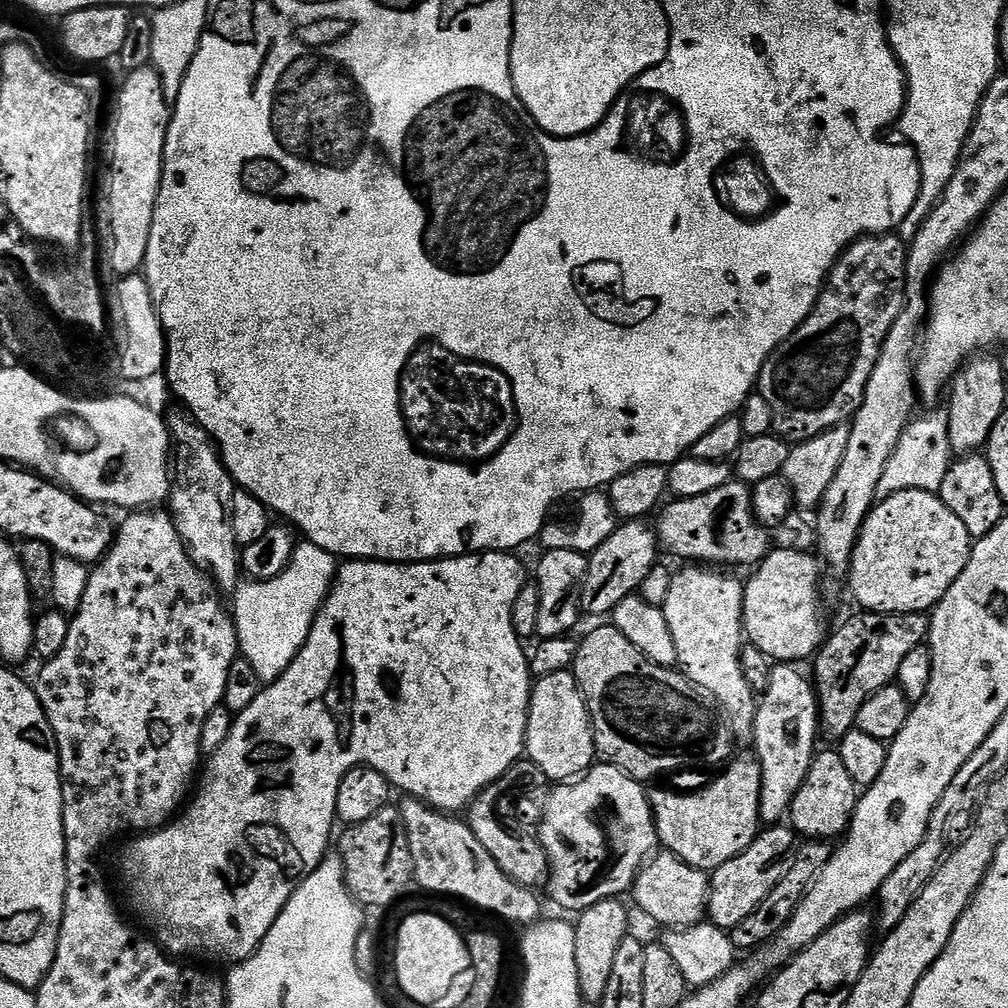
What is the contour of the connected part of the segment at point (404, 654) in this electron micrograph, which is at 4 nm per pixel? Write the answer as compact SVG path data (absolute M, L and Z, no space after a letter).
M471 552L469 556L450 556L443 560L422 560L419 564L391 564L385 560L348 560L341 563L336 570L336 581L332 583L332 589L328 591L328 597L324 599L324 605L321 606L320 612L314 618L314 626L310 630L310 634L306 638L304 645L298 650L298 654L294 658L294 662L290 662L290 666L284 671L277 680L271 681L267 686L261 687L258 698L254 698L254 702L250 702L250 706L246 706L246 710L235 713L232 721L232 729L226 742L222 743L220 749L210 756L206 767L203 769L202 775L199 777L198 783L194 788L194 795L187 801L186 807L171 822L162 828L157 828L147 834L140 834L135 837L133 844L128 844L124 848L124 853L120 856L120 880L128 887L128 900L132 903L132 908L148 923L151 935L157 944L164 949L167 955L173 958L184 958L180 956L209 956L212 960L232 960L231 962L239 962L246 960L248 957L256 953L262 941L266 938L266 934L270 930L270 926L274 926L274 922L278 918L280 911L286 906L286 902L290 902L290 898L294 894L294 890L301 884L317 866L329 855L328 839L332 836L332 824L337 823L336 818L336 795L338 794L338 786L342 782L342 778L350 771L361 766L371 766L374 770L378 770L388 779L389 785L393 789L401 788L403 795L415 800L421 800L431 805L432 808L439 809L440 812L449 814L460 814L467 809L468 805L475 800L479 792L489 788L490 785L503 781L506 773L511 768L517 767L525 755L524 739L526 738L526 726L528 725L528 703L532 697L532 686L534 677L531 667L524 666L521 672L516 672L516 660L508 652L500 652L504 648L504 644L500 640L517 639L514 630L514 601L518 598L518 590L522 590L522 586L526 582L524 576L524 568L520 565L519 555L512 552Z

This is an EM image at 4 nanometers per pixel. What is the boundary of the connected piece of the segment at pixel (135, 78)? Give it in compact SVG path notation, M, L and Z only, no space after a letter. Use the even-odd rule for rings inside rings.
M149 66L127 73L123 77L120 97L116 100L116 121L112 124L110 140L114 144L112 167L112 189L108 192L108 216L112 219L112 257L108 264L117 277L134 276L143 269L146 250L150 246L150 226L154 222L154 202L158 202L158 190L164 169L164 147L170 119L170 102L162 90L162 78L156 69Z

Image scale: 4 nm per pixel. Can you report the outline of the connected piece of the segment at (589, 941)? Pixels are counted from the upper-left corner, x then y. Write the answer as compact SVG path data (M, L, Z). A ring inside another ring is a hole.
M623 899L594 902L594 906L584 909L575 917L574 962L578 966L578 986L580 998L585 1005L598 1006L606 994L610 973L614 967L618 946L630 935L628 928L628 908Z

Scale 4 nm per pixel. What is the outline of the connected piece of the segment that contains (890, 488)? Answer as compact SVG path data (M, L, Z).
M947 411L928 412L925 416L919 416L908 421L890 462L886 462L886 470L882 470L882 478L876 491L877 501L890 498L902 490L939 493L942 481L946 479L948 467L954 459L948 433Z

